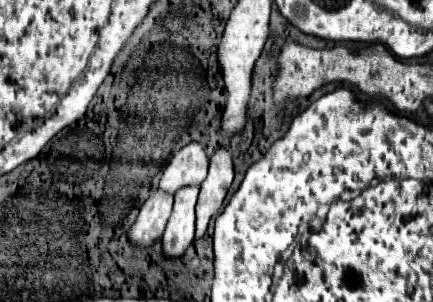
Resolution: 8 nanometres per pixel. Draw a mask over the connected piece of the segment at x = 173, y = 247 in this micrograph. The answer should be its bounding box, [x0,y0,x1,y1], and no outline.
[162,186,200,256]

